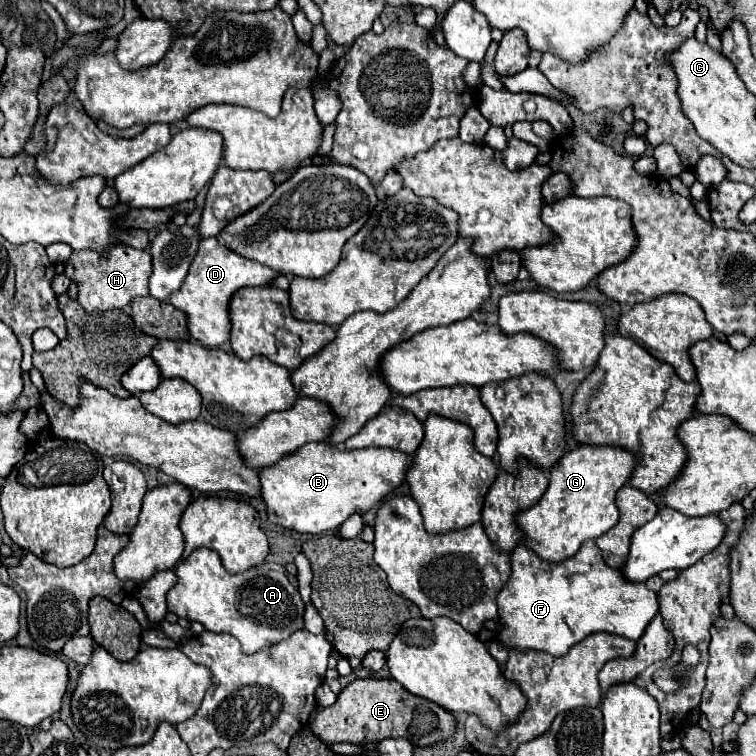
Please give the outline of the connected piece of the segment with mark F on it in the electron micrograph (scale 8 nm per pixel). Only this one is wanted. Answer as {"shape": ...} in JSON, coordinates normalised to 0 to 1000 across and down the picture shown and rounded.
{"shape":[[[774,716],[769,726],[739,745],[713,739],[702,726],[684,724],[676,731],[676,763],[665,782],[657,787],[660,819],[665,832],[660,835],[660,848],[673,858],[708,858],[724,861],[729,866],[747,866],[761,851],[771,848],[776,840],[800,835],[816,837],[829,845],[843,848],[861,819],[872,811],[872,784],[856,779],[853,771],[840,771],[827,766],[827,761],[816,753],[808,753],[787,721],[787,716]]]}

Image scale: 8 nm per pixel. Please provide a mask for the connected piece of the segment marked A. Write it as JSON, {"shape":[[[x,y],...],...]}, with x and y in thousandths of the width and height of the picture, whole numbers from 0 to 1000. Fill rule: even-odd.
{"shape":[[[258,729],[250,739],[239,742],[231,755],[237,769],[221,787],[224,808],[234,816],[269,824],[274,835],[313,843],[324,864],[356,858],[401,832],[403,798],[396,790],[390,763],[377,761],[356,745],[303,761],[284,729]]]}

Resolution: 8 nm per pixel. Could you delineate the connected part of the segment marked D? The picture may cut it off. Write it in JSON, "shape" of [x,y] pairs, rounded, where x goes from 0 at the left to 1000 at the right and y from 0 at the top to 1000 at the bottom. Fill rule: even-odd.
{"shape":[[[276,313],[263,321],[261,337],[253,348],[245,374],[242,374],[239,385],[229,388],[224,401],[239,411],[247,411],[250,440],[255,448],[266,451],[274,459],[290,459],[303,448],[303,440],[306,440],[303,398],[306,398],[308,388],[313,382],[329,380],[329,377],[358,377],[364,366],[369,366],[366,358],[361,358],[340,345],[324,343],[324,340],[308,335],[306,329],[290,324],[284,313]]]}

